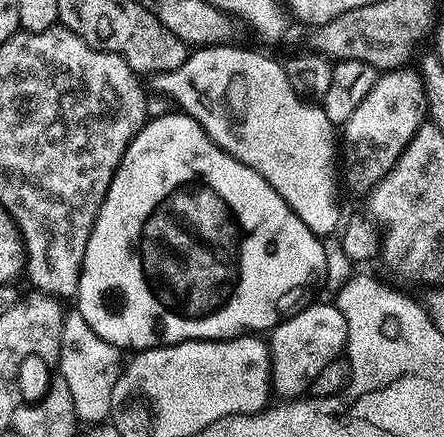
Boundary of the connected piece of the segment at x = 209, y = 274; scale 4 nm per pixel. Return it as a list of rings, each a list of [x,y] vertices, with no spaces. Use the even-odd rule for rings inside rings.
[[[177,114],[158,115],[155,119],[153,116],[126,147],[124,157],[108,185],[108,193],[100,205],[100,213],[96,217],[92,237],[88,237],[88,249],[82,262],[76,310],[83,315],[94,333],[126,353],[130,350],[148,351],[151,347],[173,347],[176,343],[191,341],[225,341],[247,333],[269,333],[287,315],[293,315],[307,306],[315,298],[314,290],[326,278],[321,238],[314,235],[312,229],[308,229],[308,225],[296,217],[296,213],[292,213],[284,197],[280,197],[280,193],[276,193],[276,189],[272,189],[272,185],[268,185],[260,173],[248,169],[248,165],[233,159],[227,151],[220,150],[191,115]]]

